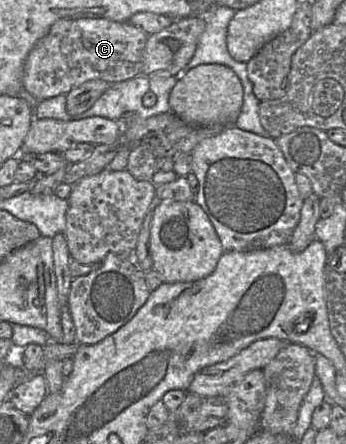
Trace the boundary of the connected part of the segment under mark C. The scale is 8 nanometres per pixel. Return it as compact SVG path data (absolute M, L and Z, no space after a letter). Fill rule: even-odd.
M106 18L63 19L53 24L49 32L29 52L23 70L24 90L38 101L68 94L86 81L101 79L118 83L141 74L142 57L148 35L130 22L117 22Z

